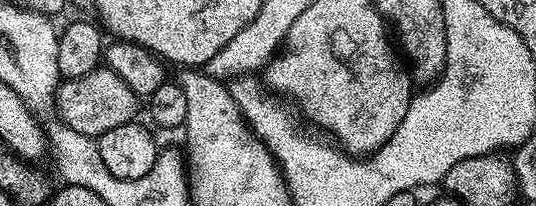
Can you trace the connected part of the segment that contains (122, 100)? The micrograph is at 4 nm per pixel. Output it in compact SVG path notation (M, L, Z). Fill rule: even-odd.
M98 68L87 72L87 76L66 78L57 84L55 95L55 114L64 125L75 128L75 132L83 132L83 136L94 140L103 132L111 132L111 128L119 128L119 124L127 124L138 117L139 99L115 72L107 68Z

